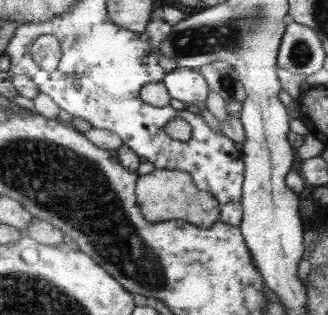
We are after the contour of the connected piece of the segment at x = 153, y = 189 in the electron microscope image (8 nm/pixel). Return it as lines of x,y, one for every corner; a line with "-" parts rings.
157,169
139,175
135,186
137,206
148,223
167,222
179,219
199,228
209,228
220,220
220,204
210,193
197,189
192,177
181,170

